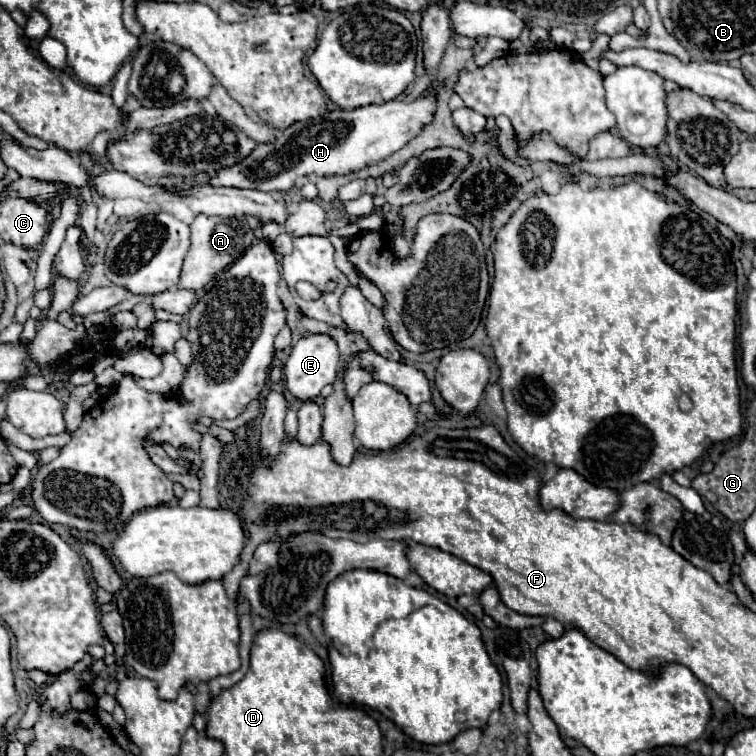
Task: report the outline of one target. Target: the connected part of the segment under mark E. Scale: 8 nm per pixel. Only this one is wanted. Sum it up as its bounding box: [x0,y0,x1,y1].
[283,334,339,402]

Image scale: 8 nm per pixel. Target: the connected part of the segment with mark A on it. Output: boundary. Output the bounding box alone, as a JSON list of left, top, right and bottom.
[179,214,257,290]

